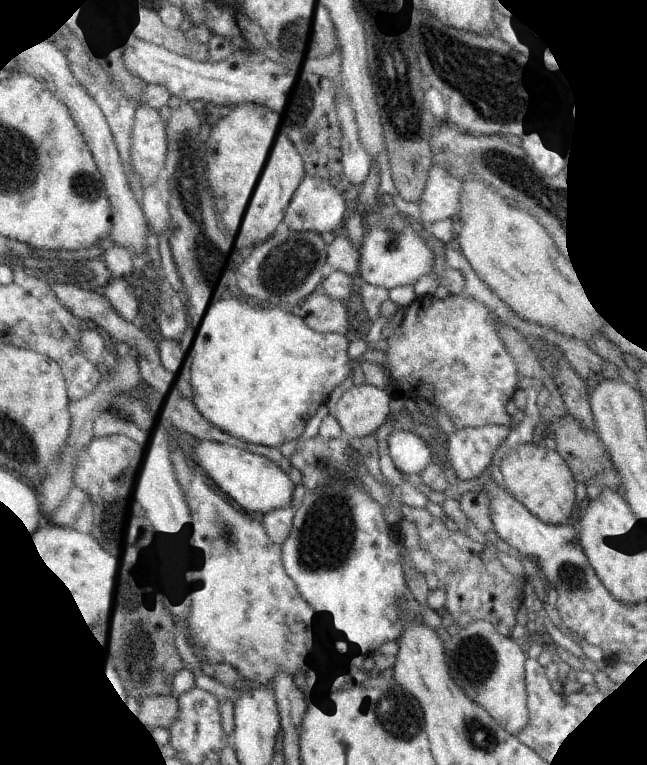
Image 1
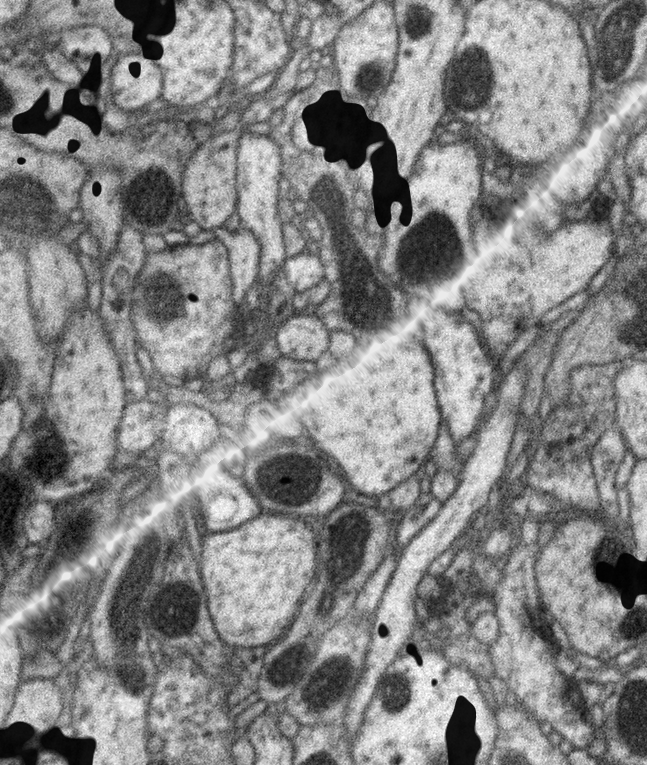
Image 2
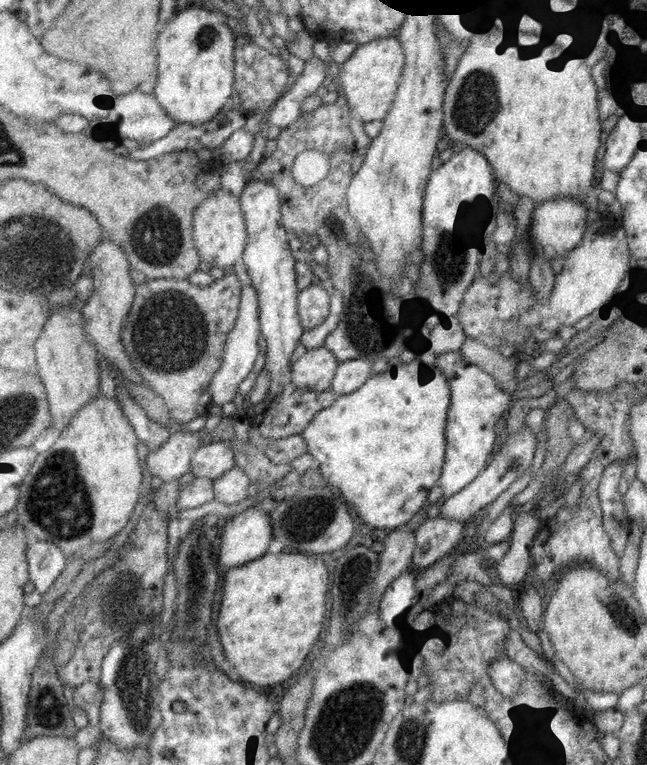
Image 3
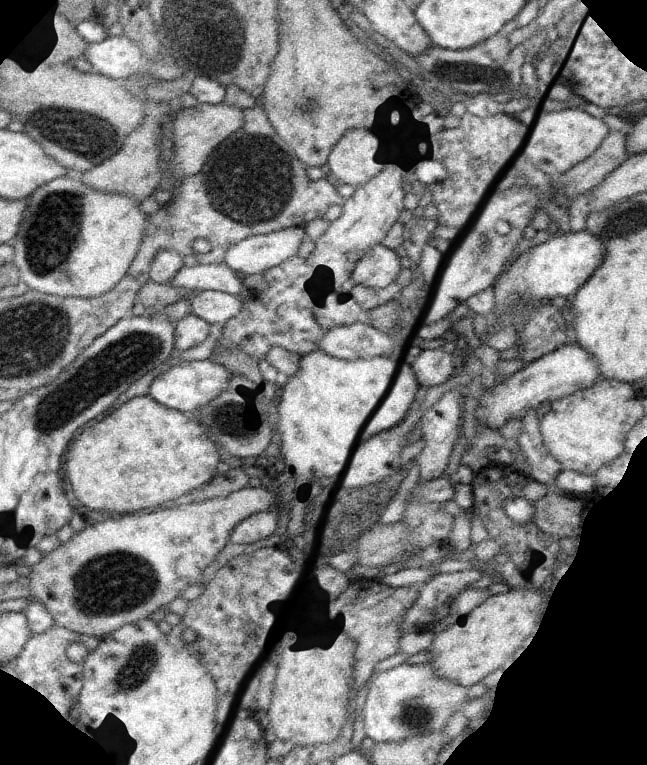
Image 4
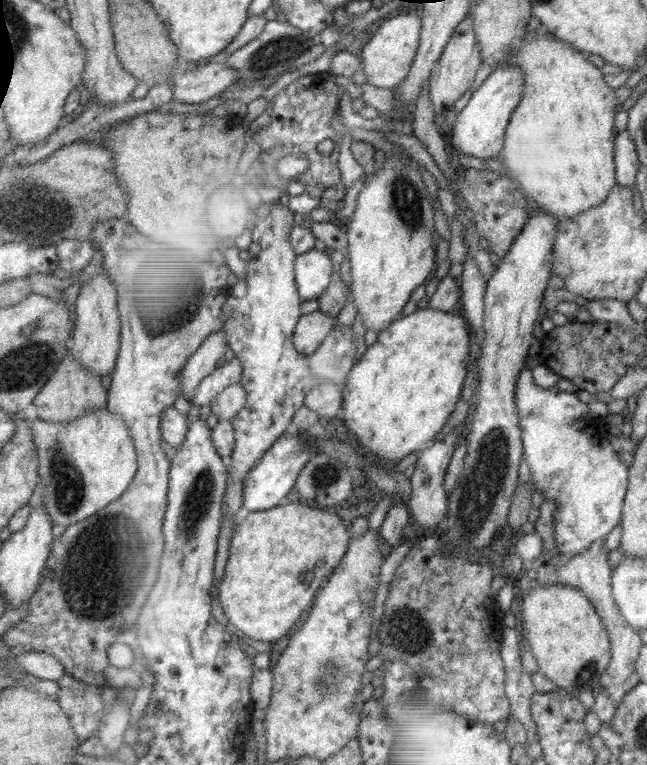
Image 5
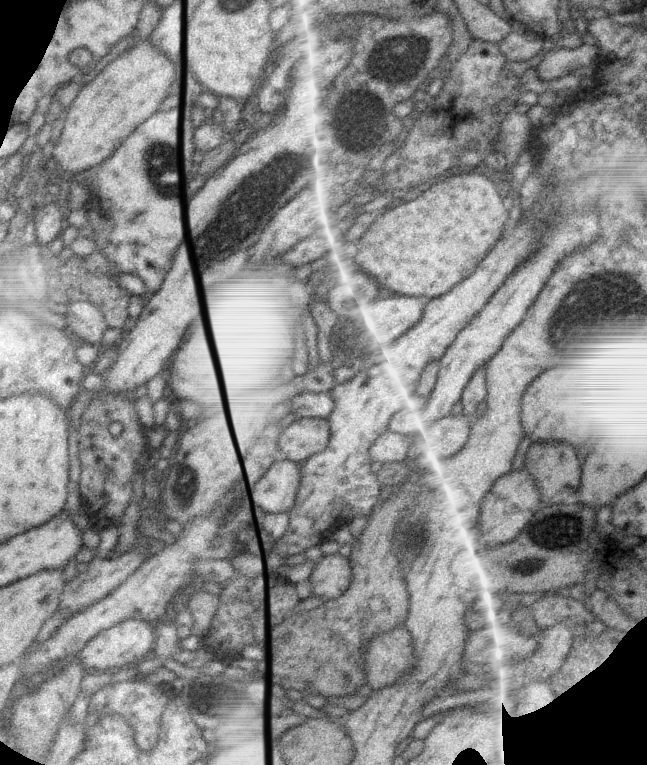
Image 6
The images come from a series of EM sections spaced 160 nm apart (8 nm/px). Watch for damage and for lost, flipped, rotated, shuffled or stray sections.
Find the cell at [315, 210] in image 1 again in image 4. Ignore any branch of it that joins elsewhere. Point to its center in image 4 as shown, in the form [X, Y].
[187, 386]

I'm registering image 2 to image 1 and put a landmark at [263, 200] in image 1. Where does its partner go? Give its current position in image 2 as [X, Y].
[254, 548]

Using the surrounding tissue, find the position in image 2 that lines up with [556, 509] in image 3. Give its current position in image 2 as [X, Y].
[551, 477]

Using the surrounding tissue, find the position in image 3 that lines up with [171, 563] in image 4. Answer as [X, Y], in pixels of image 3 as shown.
[374, 664]

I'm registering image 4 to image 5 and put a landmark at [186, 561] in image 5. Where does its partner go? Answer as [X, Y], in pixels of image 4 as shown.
[83, 394]

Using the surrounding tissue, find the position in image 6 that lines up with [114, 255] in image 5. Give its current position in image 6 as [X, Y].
[443, 600]

